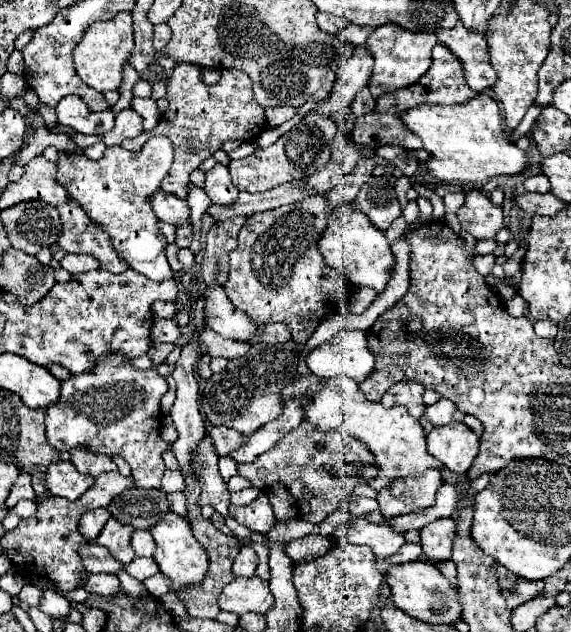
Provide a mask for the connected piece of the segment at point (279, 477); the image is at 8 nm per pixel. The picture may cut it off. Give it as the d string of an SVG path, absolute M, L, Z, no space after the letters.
M301 422L269 452L257 456L253 464L237 464L237 472L261 492L269 492L273 484L285 484L289 494L295 498L297 508L309 506L309 522L321 524L329 512L339 510L341 504L349 500L355 486L375 478L379 468L373 464L373 454L369 448L365 448L365 444L361 444L355 436L345 436L341 432L319 432L313 424Z

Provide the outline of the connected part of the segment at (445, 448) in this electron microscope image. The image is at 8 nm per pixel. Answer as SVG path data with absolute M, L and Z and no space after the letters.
M463 422L433 428L427 434L427 450L453 472L467 472L479 452L479 436Z

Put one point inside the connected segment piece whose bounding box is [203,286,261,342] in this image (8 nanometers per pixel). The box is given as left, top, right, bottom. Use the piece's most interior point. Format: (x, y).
(224, 318)

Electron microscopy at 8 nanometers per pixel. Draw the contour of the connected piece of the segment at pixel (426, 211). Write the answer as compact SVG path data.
M419 196L419 198L417 198L417 204L419 204L419 210L421 210L421 214L419 214L419 218L417 218L415 226L421 226L421 224L429 222L429 218L431 218L431 202L429 202L427 198Z

